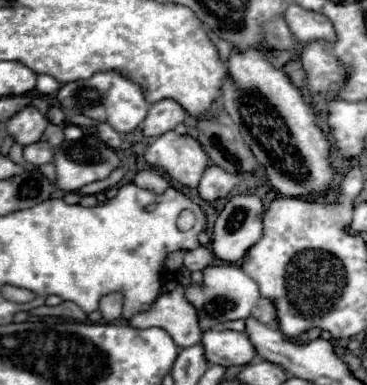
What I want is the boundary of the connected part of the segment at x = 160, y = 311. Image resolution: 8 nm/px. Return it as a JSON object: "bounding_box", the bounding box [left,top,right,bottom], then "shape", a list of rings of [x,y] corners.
{"bounding_box":[127,285,201,349],"shape":[[[177,285],[173,291],[159,295],[149,309],[135,313],[127,325],[139,329],[161,327],[181,349],[199,343],[201,337],[197,313],[191,309],[191,305],[187,305],[187,299],[183,297],[183,285]]]}

